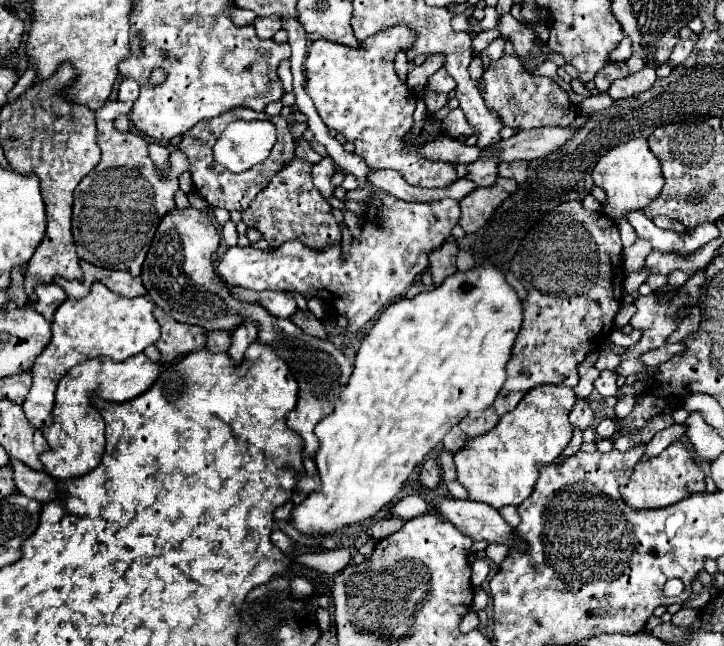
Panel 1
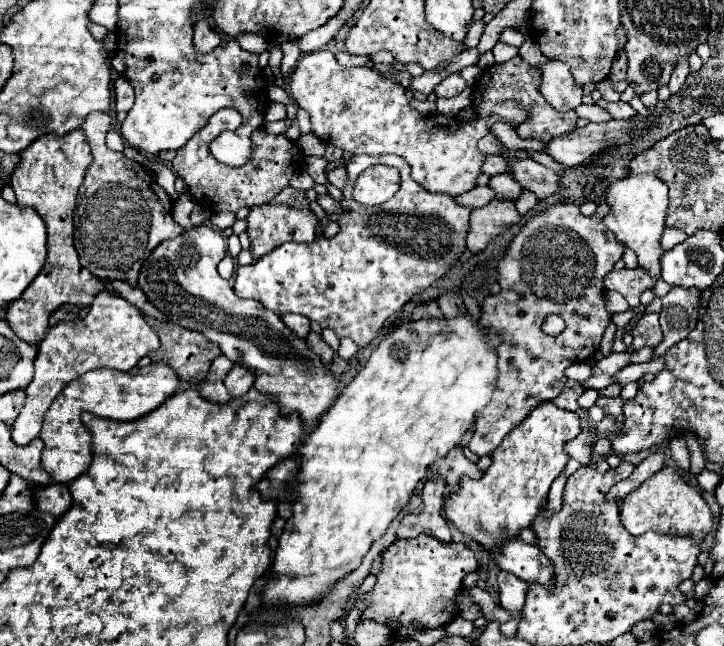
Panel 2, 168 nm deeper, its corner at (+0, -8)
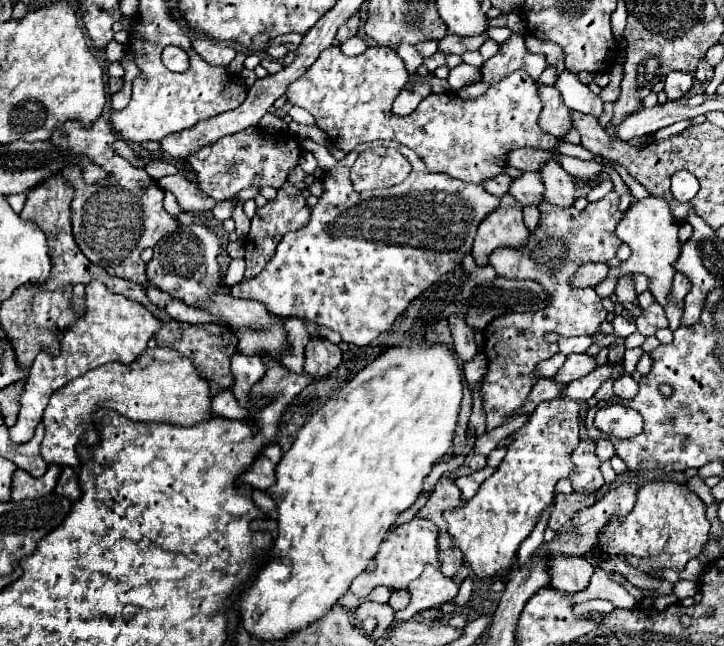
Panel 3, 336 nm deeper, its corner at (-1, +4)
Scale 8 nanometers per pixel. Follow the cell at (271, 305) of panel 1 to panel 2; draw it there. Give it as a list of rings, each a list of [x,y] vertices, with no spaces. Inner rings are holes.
[[[285,314],[285,316],[281,316],[281,320],[285,322],[285,326],[287,328],[291,328],[293,330],[293,334],[297,334],[299,338],[305,338],[307,336],[307,332],[309,332],[309,318],[305,318],[305,316],[301,316],[301,314]]]

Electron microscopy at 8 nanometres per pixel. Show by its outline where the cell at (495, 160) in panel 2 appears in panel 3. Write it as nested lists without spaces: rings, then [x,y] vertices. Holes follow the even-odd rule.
[[[520,148],[508,154],[508,164],[526,172],[526,170],[538,170],[546,160],[554,158],[554,150],[538,150],[538,148]]]

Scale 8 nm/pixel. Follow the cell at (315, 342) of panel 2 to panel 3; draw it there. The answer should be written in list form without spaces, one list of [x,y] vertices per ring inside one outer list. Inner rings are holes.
[[[312,340],[312,346],[320,348],[320,350],[314,350],[312,354],[306,354],[308,356],[308,362],[304,364],[304,372],[316,376],[316,378],[324,378],[328,376],[330,372],[334,372],[340,362],[342,362],[342,352],[338,346],[334,346],[332,342],[328,340]],[[324,348],[324,350],[322,350]]]

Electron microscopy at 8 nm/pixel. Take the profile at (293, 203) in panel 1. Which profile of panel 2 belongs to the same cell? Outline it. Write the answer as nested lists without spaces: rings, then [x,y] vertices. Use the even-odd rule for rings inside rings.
[[[291,186],[283,188],[271,202],[261,204],[257,208],[251,208],[249,216],[247,216],[247,234],[251,238],[251,254],[253,260],[261,258],[263,254],[275,250],[277,246],[293,240],[293,242],[313,242],[317,232],[317,216],[313,214],[309,200],[305,196],[305,192],[295,190]]]

